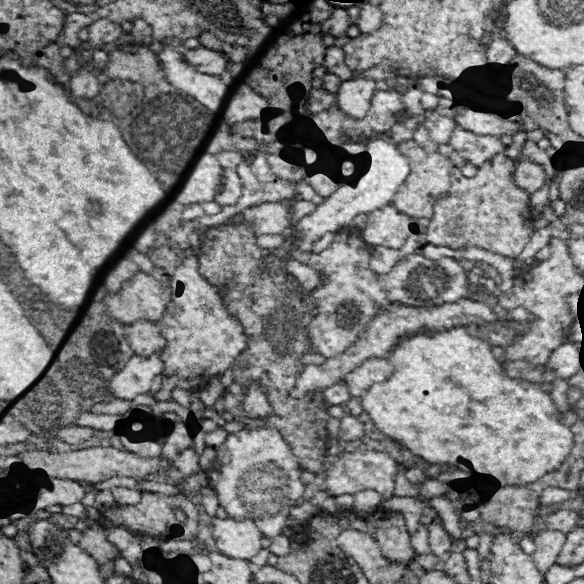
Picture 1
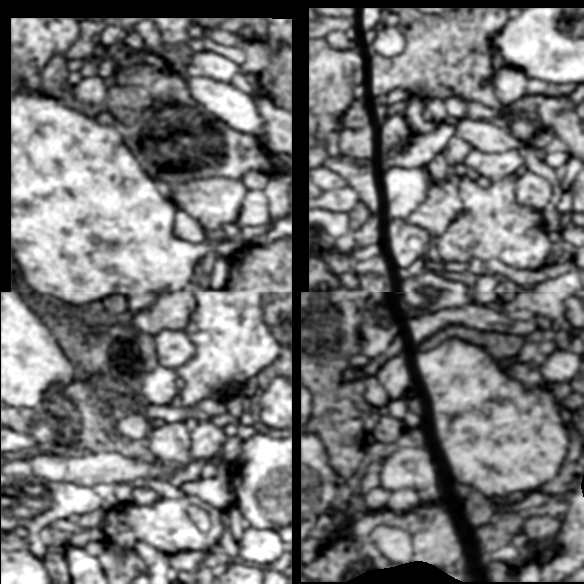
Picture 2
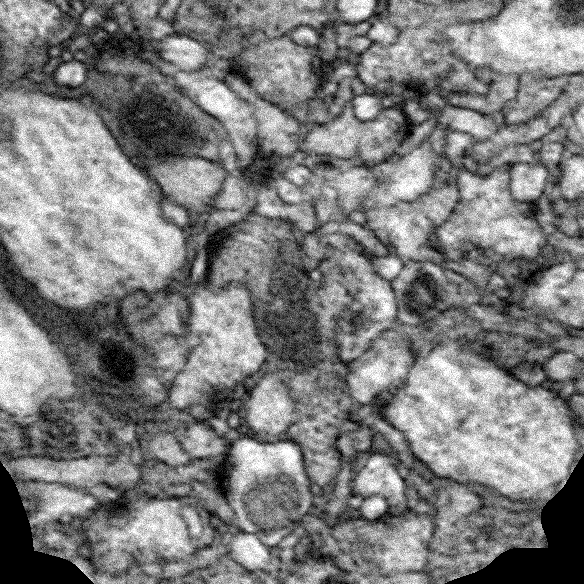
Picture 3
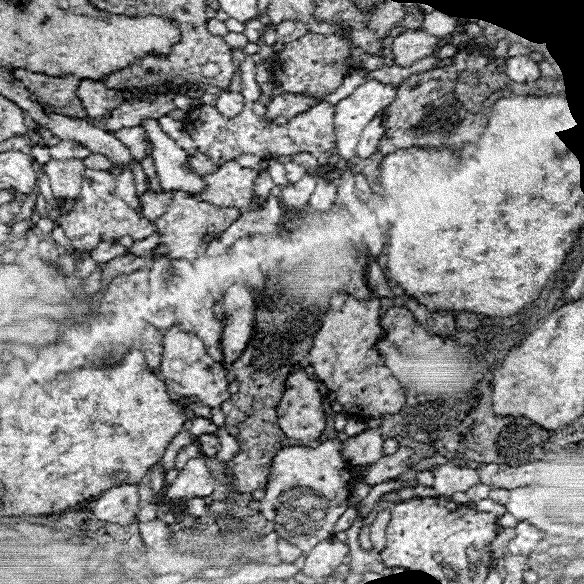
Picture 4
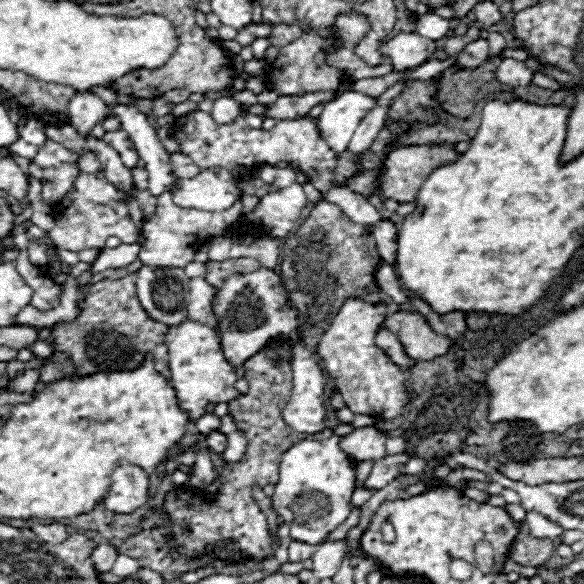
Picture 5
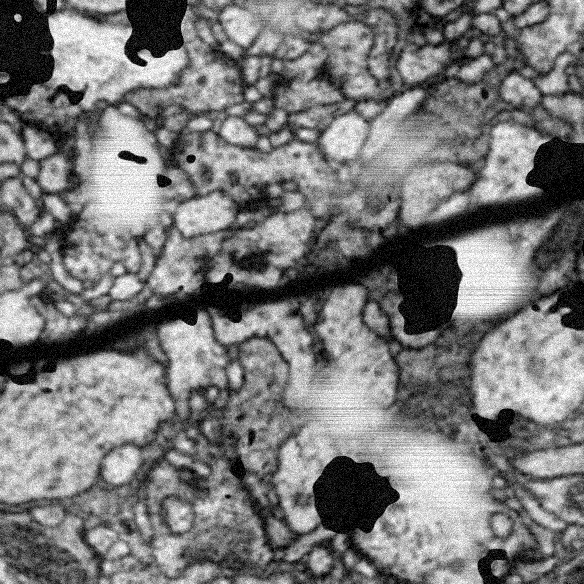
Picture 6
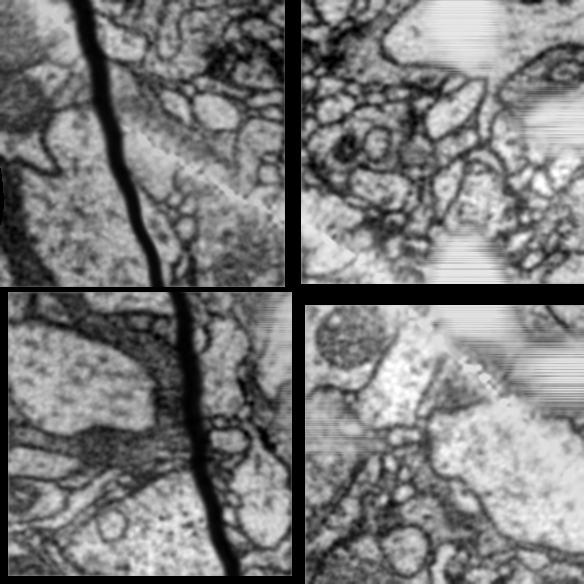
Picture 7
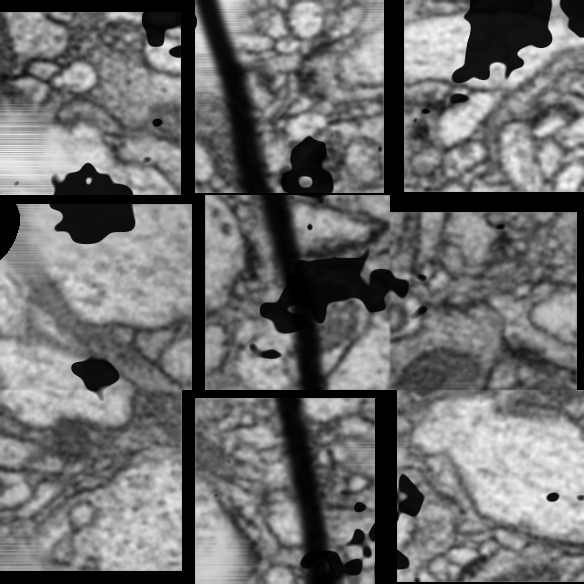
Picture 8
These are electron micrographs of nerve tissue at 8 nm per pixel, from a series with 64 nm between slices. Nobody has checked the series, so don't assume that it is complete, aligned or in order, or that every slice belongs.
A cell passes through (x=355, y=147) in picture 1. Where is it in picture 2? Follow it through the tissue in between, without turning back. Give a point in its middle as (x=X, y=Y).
(x=426, y=147)

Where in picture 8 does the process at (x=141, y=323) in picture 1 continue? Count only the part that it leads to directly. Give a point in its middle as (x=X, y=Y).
(x=251, y=330)

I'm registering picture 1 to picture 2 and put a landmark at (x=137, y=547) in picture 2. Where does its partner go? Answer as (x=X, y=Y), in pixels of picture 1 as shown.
(x=118, y=541)

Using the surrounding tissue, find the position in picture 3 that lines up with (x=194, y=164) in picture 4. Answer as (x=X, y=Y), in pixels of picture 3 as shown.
(x=398, y=169)

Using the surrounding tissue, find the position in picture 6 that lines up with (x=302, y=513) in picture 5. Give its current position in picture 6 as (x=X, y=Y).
(x=298, y=502)

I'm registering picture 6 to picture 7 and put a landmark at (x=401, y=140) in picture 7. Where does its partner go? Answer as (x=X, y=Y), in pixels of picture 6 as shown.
(x=179, y=170)

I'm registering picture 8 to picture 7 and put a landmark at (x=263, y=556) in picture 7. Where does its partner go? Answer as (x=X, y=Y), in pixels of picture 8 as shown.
(x=289, y=553)

